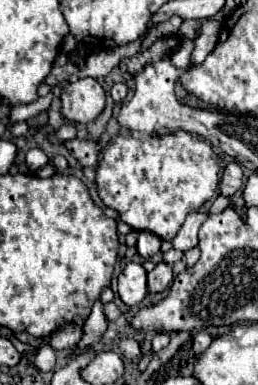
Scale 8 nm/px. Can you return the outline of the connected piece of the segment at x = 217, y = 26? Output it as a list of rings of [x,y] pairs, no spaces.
[[[205,20],[199,28],[197,28],[197,38],[195,38],[195,50],[191,56],[191,64],[199,64],[203,62],[203,58],[207,58],[207,54],[215,48],[215,42],[219,38],[219,30],[221,30],[221,22],[217,20]]]

